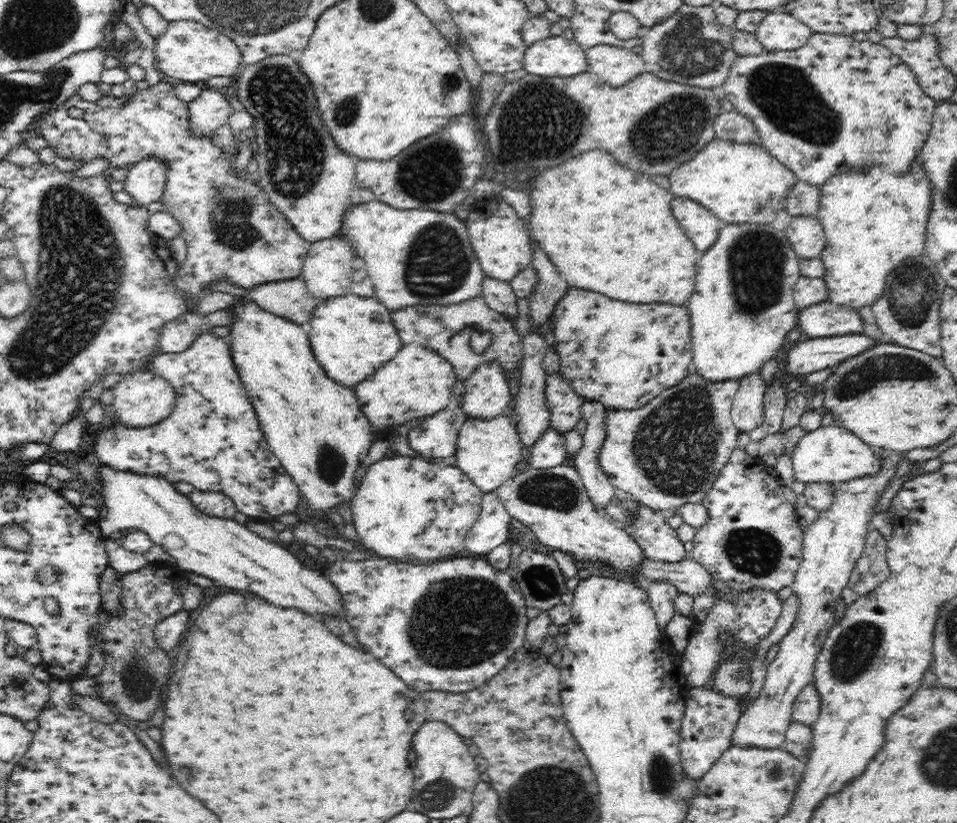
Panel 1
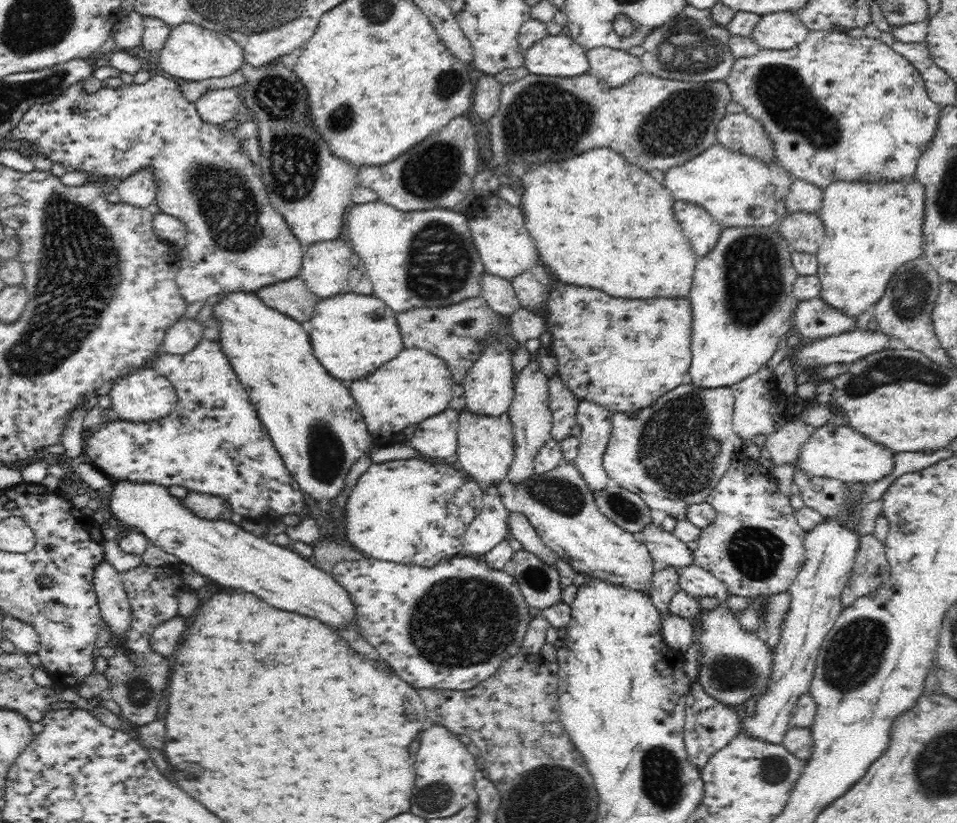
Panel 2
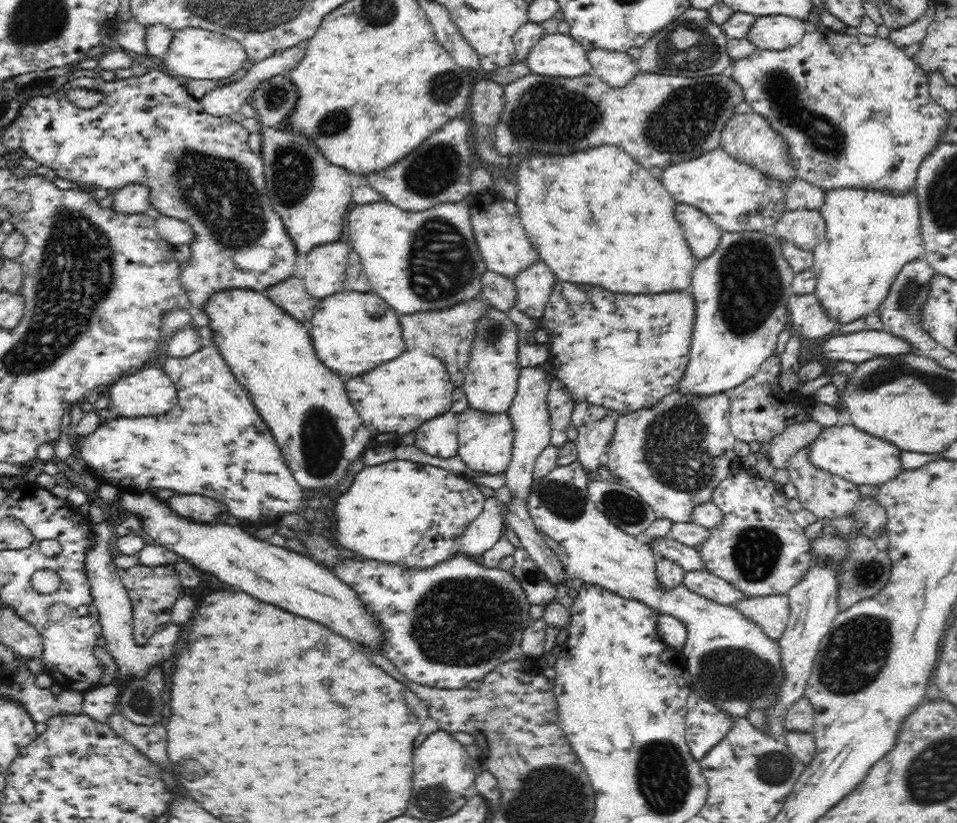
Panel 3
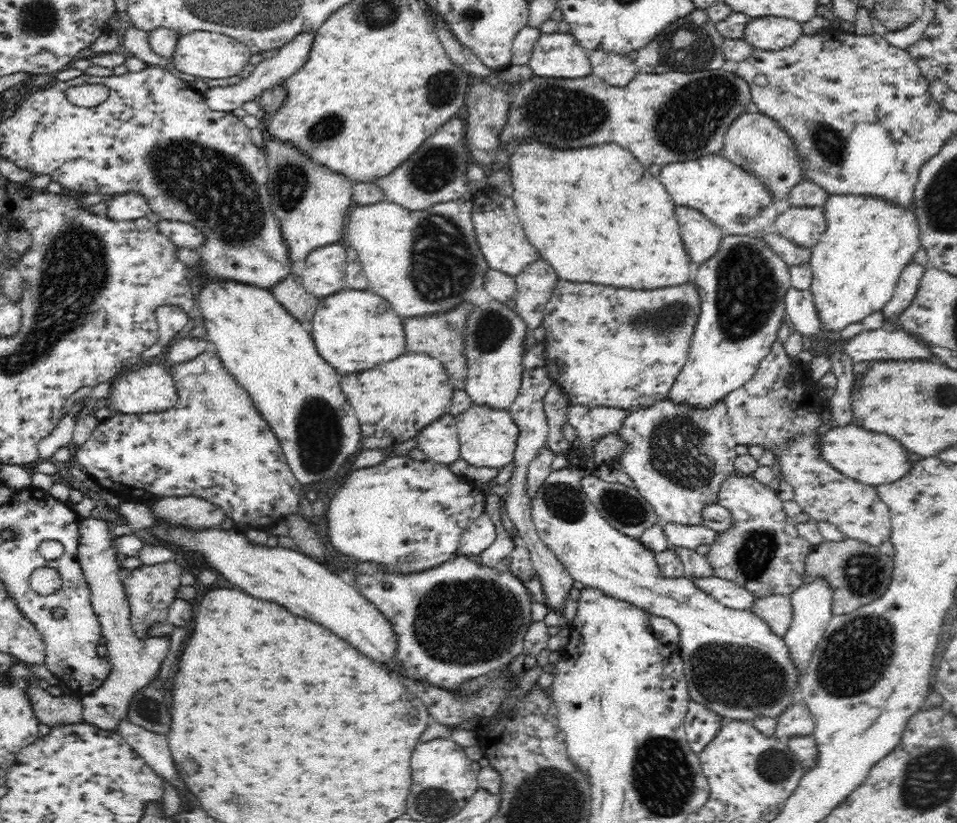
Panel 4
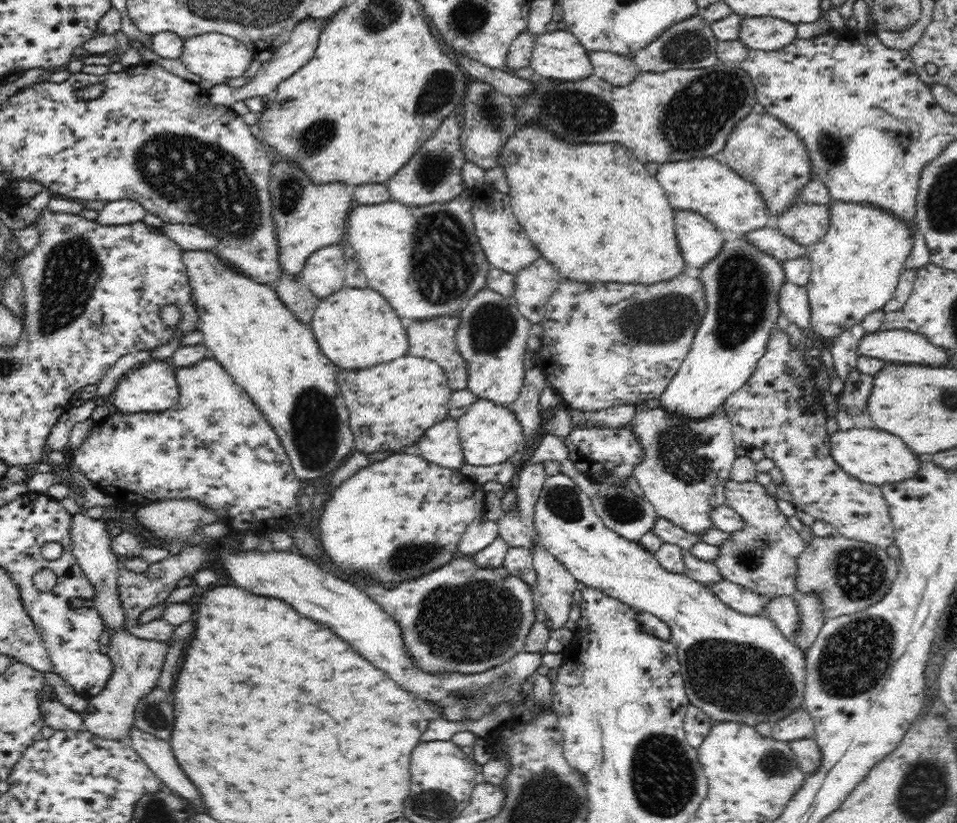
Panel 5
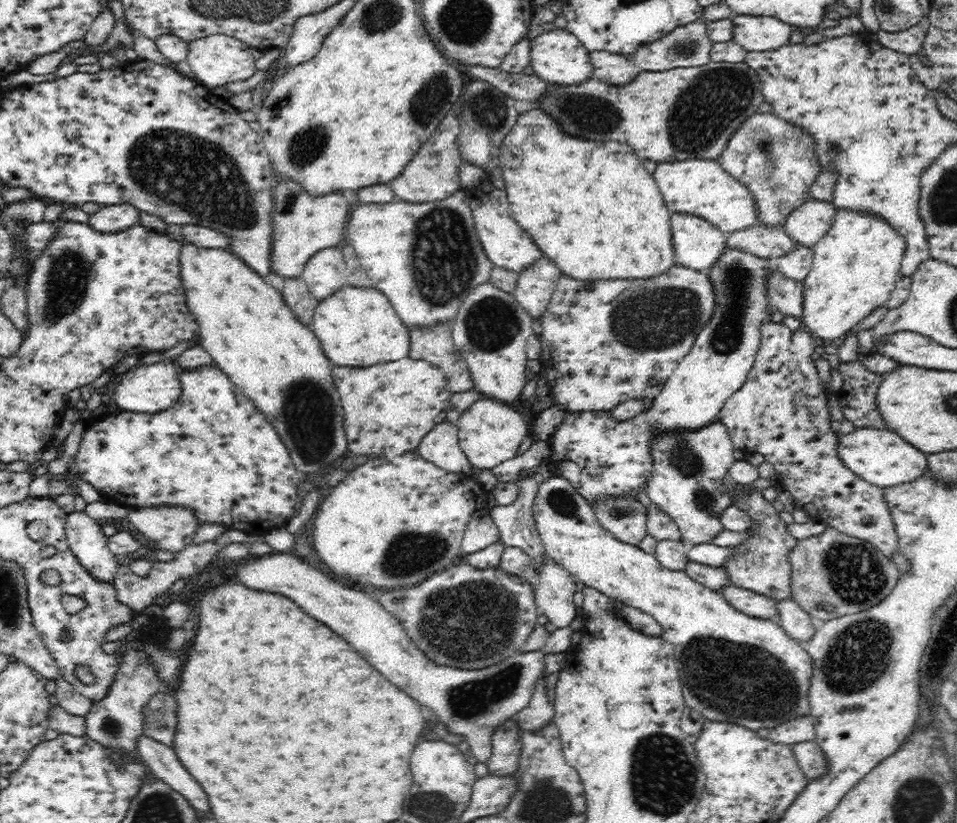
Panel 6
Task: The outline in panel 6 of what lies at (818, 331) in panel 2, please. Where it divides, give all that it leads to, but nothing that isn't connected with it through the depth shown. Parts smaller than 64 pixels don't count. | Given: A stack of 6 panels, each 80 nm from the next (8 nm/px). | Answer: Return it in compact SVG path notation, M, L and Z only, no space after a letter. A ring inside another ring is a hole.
M778 270L772 271L767 280L769 303L784 316L792 316L803 322L803 283L792 280Z

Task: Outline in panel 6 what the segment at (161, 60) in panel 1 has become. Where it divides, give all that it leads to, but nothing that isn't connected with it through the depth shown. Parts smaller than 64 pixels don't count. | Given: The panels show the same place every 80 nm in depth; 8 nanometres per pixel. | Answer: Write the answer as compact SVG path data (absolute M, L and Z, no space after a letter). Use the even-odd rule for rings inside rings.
M210 34L210 36L188 42L186 60L190 70L196 74L196 81L211 90L216 86L226 85L228 82L246 80L255 72L255 59L250 53L249 46L237 38L224 34Z

